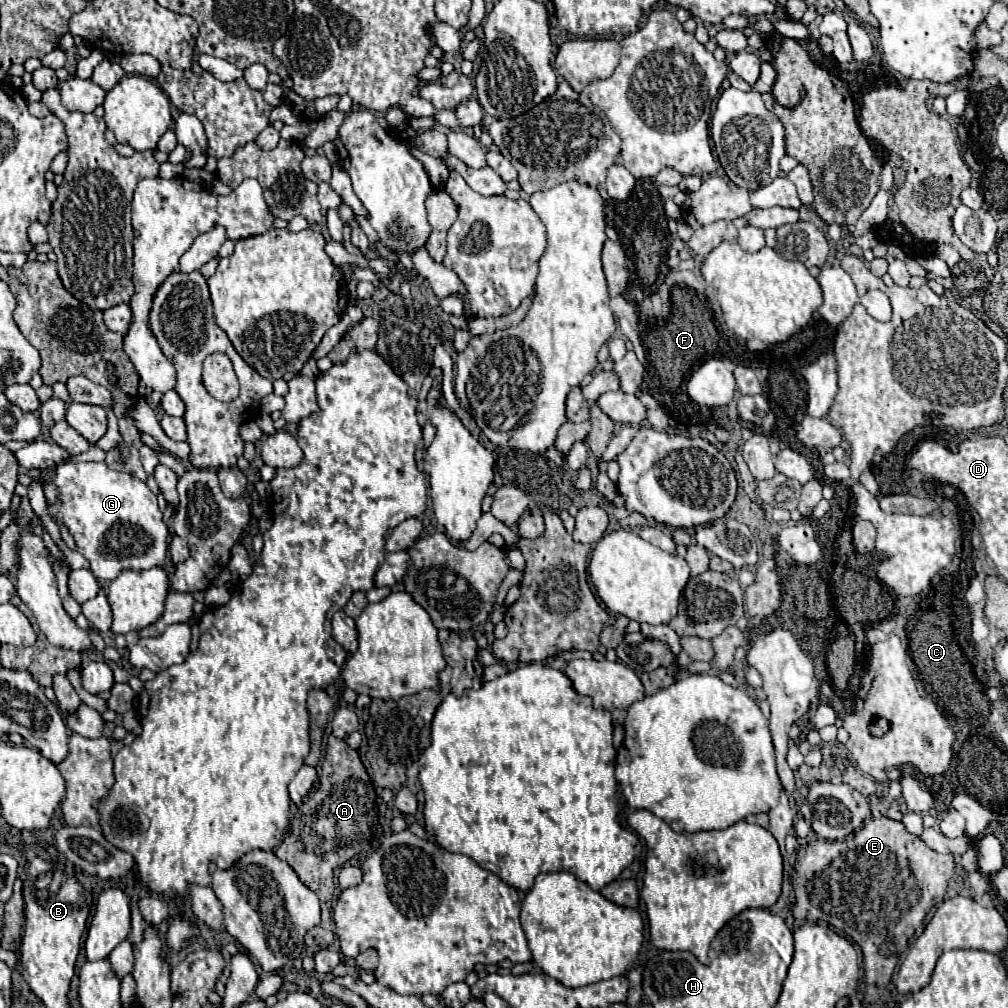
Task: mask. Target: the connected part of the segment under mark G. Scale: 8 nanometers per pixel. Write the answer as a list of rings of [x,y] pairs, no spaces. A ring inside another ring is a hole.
[[[66,462],[50,472],[44,482],[58,484],[62,504],[50,506],[48,510],[56,522],[62,520],[68,526],[78,544],[78,550],[90,562],[92,572],[100,574],[100,580],[114,580],[122,570],[146,570],[164,564],[170,534],[162,522],[162,512],[158,508],[156,496],[144,482],[134,480],[126,472],[114,472],[104,462]]]

